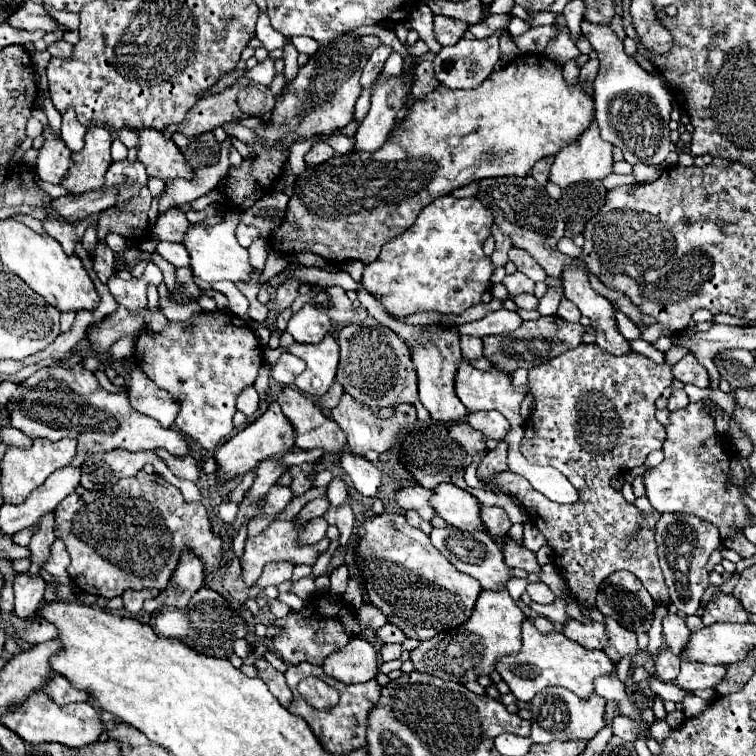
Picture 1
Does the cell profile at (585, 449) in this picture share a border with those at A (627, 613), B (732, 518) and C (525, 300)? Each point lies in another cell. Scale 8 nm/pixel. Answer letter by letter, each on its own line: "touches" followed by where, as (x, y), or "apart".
A: touches (631, 573)
B: touches (665, 438)
C: apart

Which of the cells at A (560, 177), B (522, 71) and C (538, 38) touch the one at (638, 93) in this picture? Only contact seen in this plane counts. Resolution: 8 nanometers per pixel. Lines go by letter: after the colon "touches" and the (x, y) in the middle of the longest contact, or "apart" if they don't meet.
A: touches (600, 135)
B: touches (594, 105)
C: apart

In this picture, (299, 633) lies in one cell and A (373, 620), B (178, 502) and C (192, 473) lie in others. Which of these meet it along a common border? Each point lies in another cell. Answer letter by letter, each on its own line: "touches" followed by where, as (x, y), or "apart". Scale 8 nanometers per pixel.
A: touches (364, 627)
B: apart
C: apart

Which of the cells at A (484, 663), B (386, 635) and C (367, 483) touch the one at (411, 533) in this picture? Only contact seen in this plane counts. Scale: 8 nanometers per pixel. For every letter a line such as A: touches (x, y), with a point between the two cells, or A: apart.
A: touches (460, 625)
B: touches (399, 629)
C: apart

